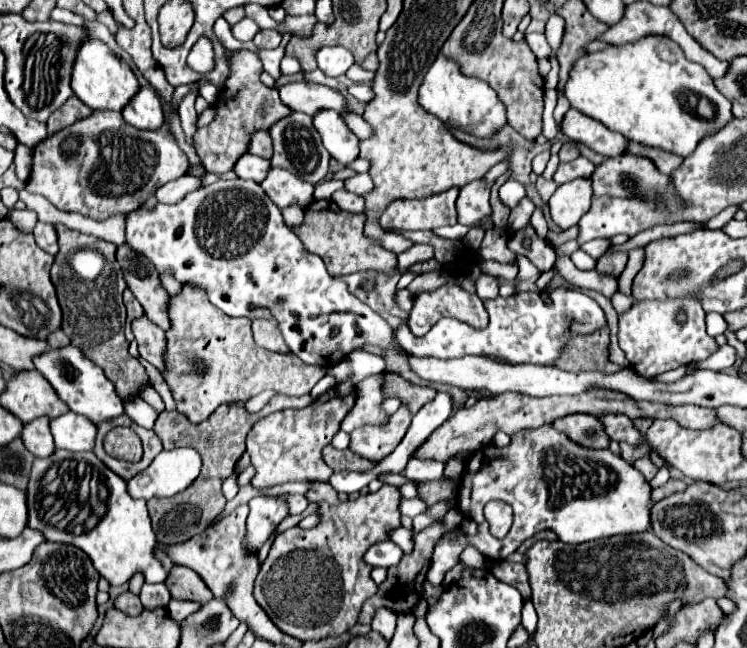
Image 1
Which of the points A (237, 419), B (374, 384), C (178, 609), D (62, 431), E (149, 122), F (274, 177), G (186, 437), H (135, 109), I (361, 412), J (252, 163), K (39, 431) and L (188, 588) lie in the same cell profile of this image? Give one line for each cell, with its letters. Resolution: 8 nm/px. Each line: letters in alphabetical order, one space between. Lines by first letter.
A G
B I
C
D
E H
F
J
K
L

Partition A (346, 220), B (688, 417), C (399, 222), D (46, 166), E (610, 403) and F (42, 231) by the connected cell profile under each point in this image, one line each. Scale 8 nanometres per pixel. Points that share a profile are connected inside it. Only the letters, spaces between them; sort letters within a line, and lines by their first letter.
A
B E
C
D
F

